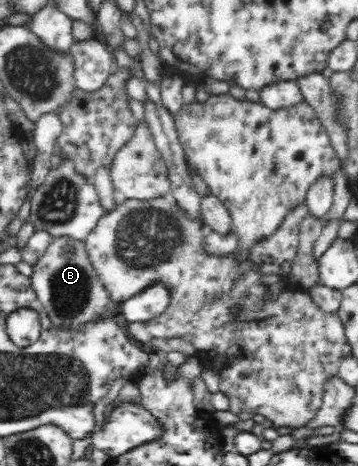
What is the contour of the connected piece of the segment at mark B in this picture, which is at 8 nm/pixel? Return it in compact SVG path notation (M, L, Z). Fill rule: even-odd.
M54 238L46 252L32 266L30 289L41 302L53 327L63 331L79 331L87 323L110 316L115 301L101 282L84 241Z

